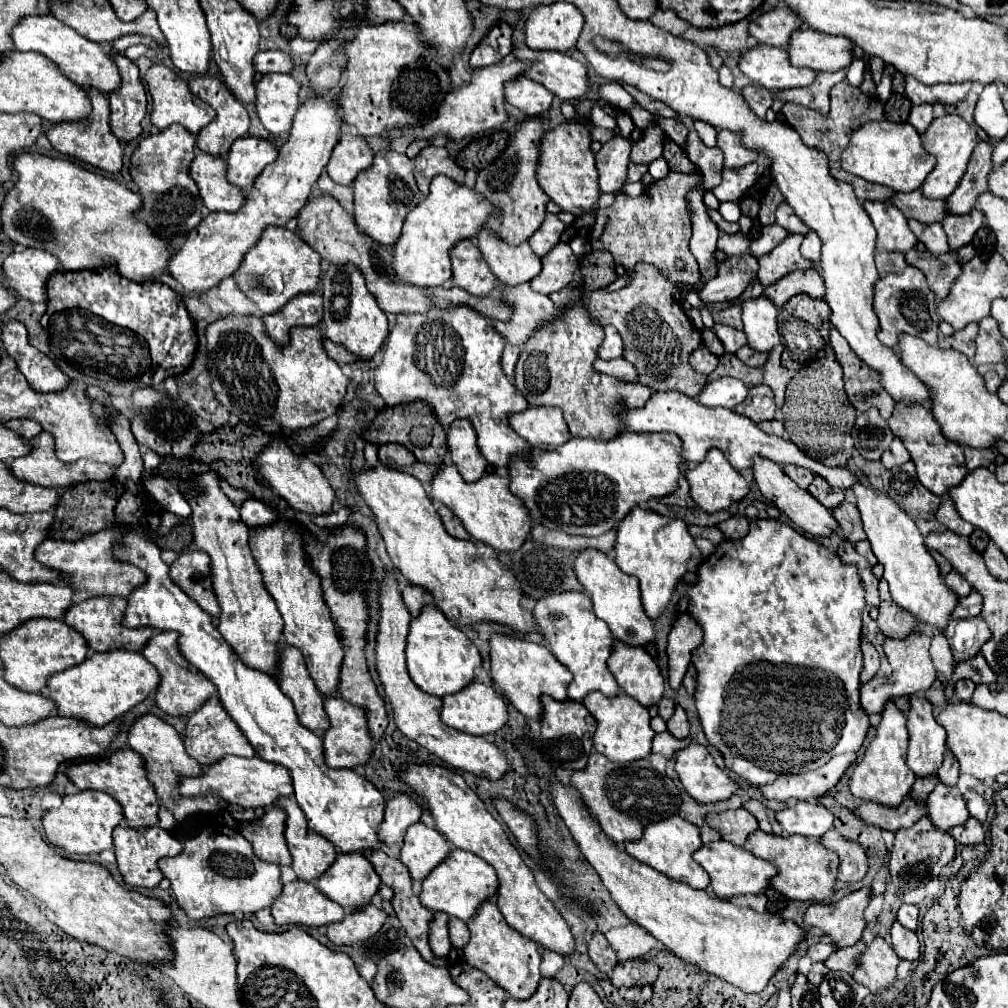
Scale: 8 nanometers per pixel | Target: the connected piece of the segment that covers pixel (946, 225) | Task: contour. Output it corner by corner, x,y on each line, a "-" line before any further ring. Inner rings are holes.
971,210
963,216
947,216
941,224
943,224
943,230
949,238
951,250
957,250
973,240
975,232
983,224
983,214
979,210

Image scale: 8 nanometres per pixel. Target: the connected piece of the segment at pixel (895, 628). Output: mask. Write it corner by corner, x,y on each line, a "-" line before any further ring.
883,578
879,580
879,592
881,592
881,604
879,604
877,624
885,636
905,638
915,630
923,630
921,624
915,624
913,616
907,616
907,612
903,612
901,608
895,608
895,602
891,600
887,582

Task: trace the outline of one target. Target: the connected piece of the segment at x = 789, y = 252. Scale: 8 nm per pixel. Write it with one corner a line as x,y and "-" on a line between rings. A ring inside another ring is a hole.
791,234
773,252
757,258
759,260
759,272
757,272
757,276
759,276
759,282
763,286
769,286
769,284
781,280
783,276
787,276
793,270
815,268
815,264
811,260
807,260
807,258
801,256
801,252
799,252
801,240
803,240
803,236

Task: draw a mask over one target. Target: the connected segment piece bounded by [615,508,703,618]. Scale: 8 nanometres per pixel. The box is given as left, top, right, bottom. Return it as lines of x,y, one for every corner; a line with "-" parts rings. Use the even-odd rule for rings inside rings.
633,508
617,526
615,562
625,574
639,578
641,600
649,618
663,614
677,590
681,576
689,570
689,564
693,560
695,566
699,566
703,562
703,556
681,518
667,518
651,510

